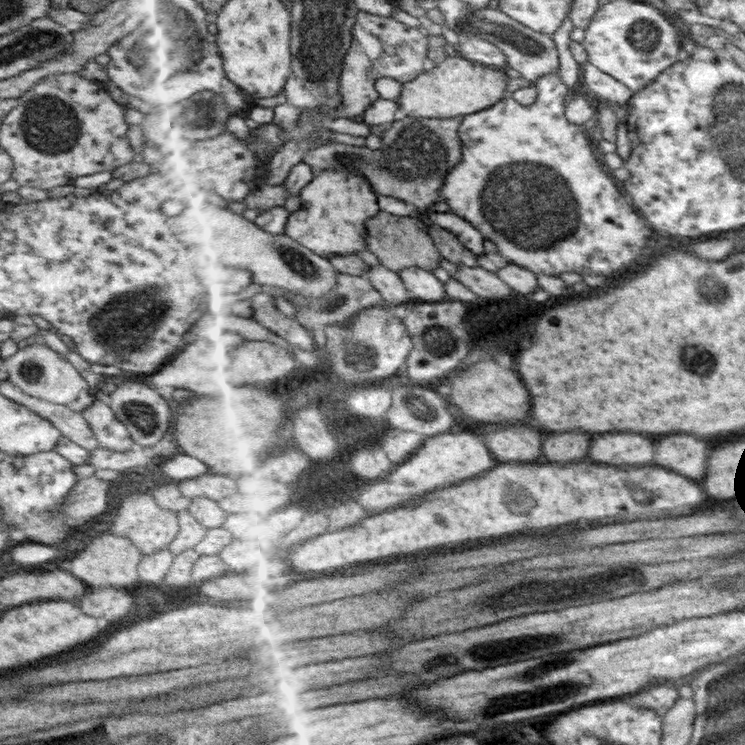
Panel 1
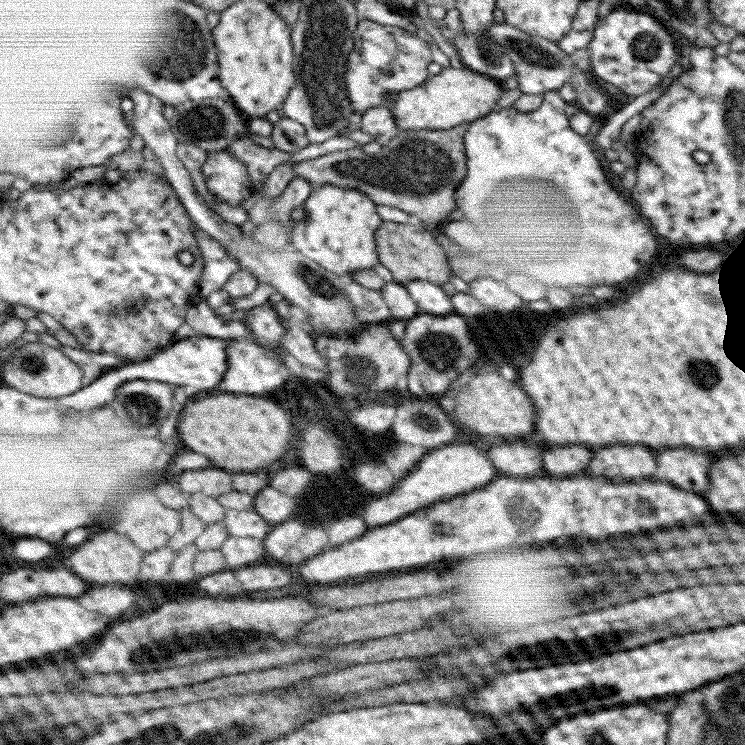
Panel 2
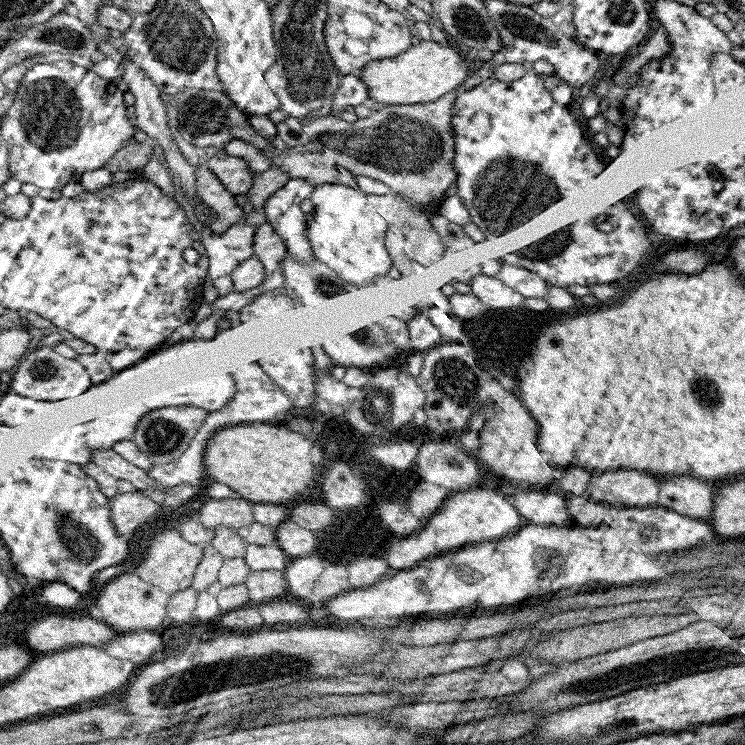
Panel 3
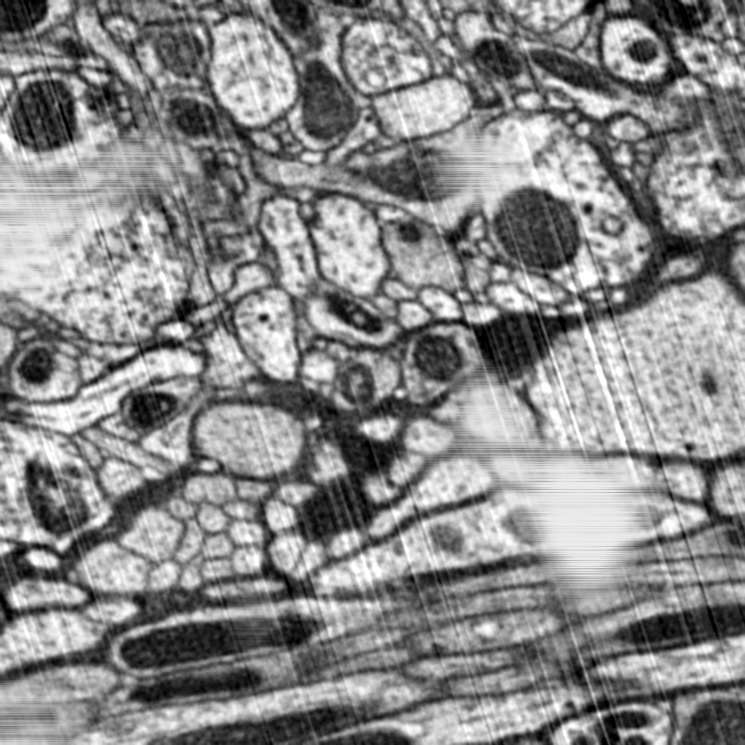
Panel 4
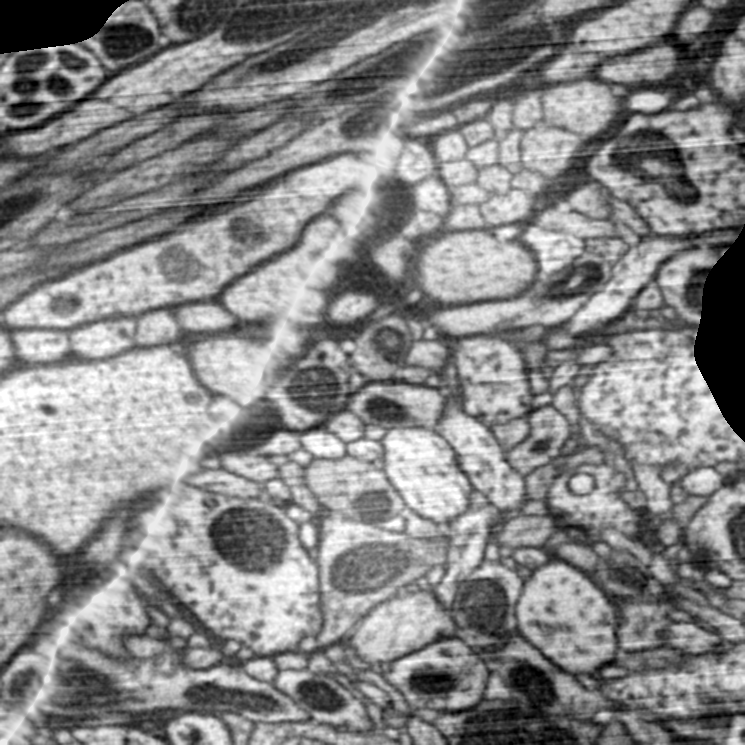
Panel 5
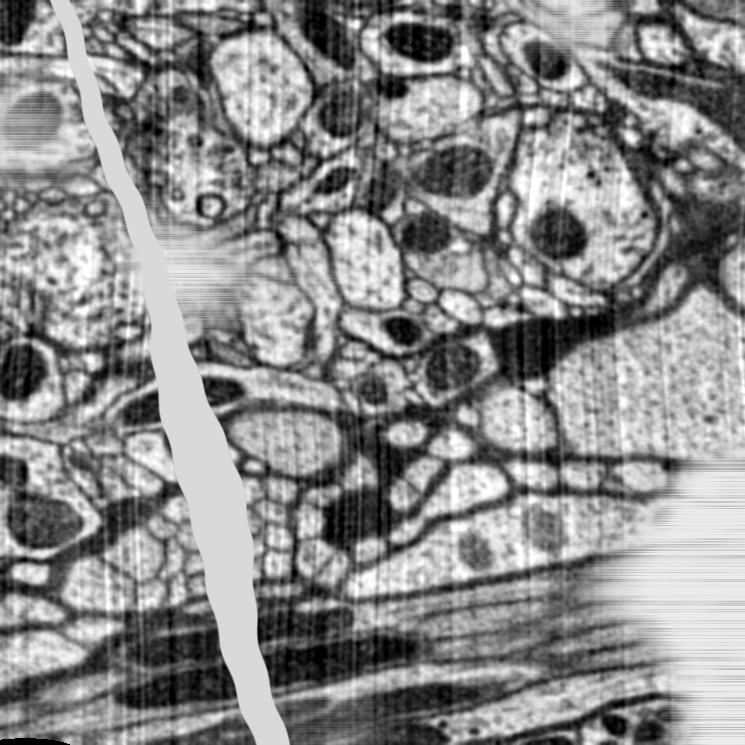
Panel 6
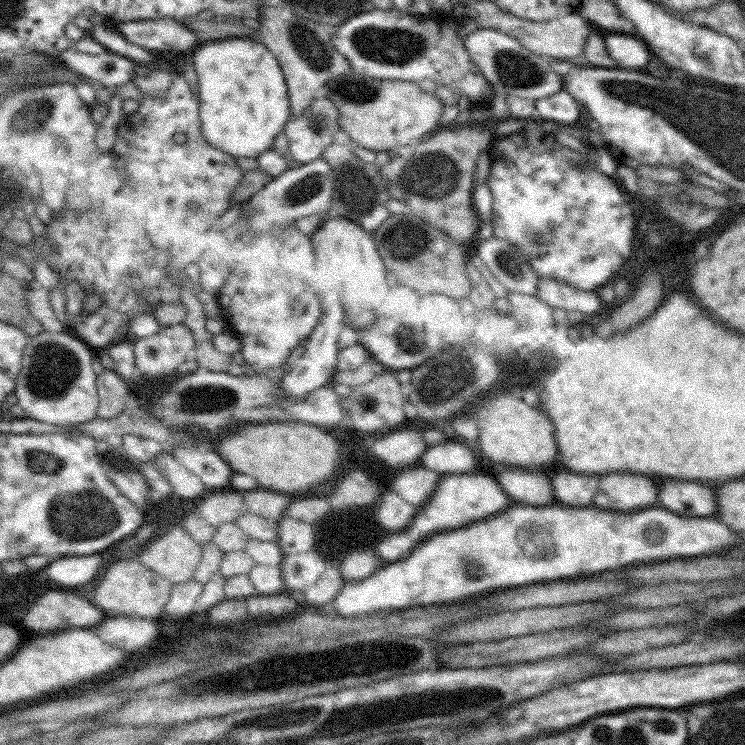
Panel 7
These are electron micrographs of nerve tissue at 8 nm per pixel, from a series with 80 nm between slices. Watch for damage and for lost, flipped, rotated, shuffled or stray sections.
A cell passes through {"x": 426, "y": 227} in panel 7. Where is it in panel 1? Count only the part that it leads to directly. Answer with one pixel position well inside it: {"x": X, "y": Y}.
{"x": 399, "y": 243}

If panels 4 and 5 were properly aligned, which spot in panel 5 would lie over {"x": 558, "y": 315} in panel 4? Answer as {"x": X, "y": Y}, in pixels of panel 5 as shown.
{"x": 210, "y": 462}

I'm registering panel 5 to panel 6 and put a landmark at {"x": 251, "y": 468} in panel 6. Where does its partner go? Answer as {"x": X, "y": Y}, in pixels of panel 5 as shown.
{"x": 498, "y": 227}

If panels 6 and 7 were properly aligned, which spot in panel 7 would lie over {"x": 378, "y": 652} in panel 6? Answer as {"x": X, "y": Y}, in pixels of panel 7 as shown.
{"x": 371, "y": 660}

